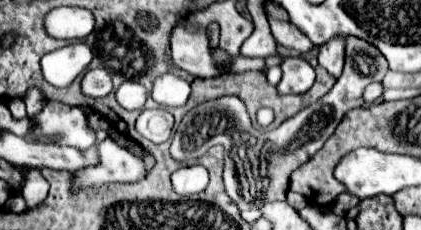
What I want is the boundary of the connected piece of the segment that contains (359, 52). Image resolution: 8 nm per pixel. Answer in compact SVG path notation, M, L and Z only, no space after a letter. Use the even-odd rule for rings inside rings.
M347 36L347 56L345 56L345 68L343 74L337 78L337 84L313 106L307 106L305 110L297 112L289 120L285 120L279 128L265 134L265 138L271 142L271 154L269 154L269 188L267 188L267 200L285 200L285 194L289 190L289 176L305 164L311 156L315 156L323 144L329 140L329 136L335 132L337 122L343 120L343 116L353 110L361 108L365 104L363 90L371 82L381 82L387 74L389 66L387 60L377 52L377 48L365 40L359 40L355 36Z

